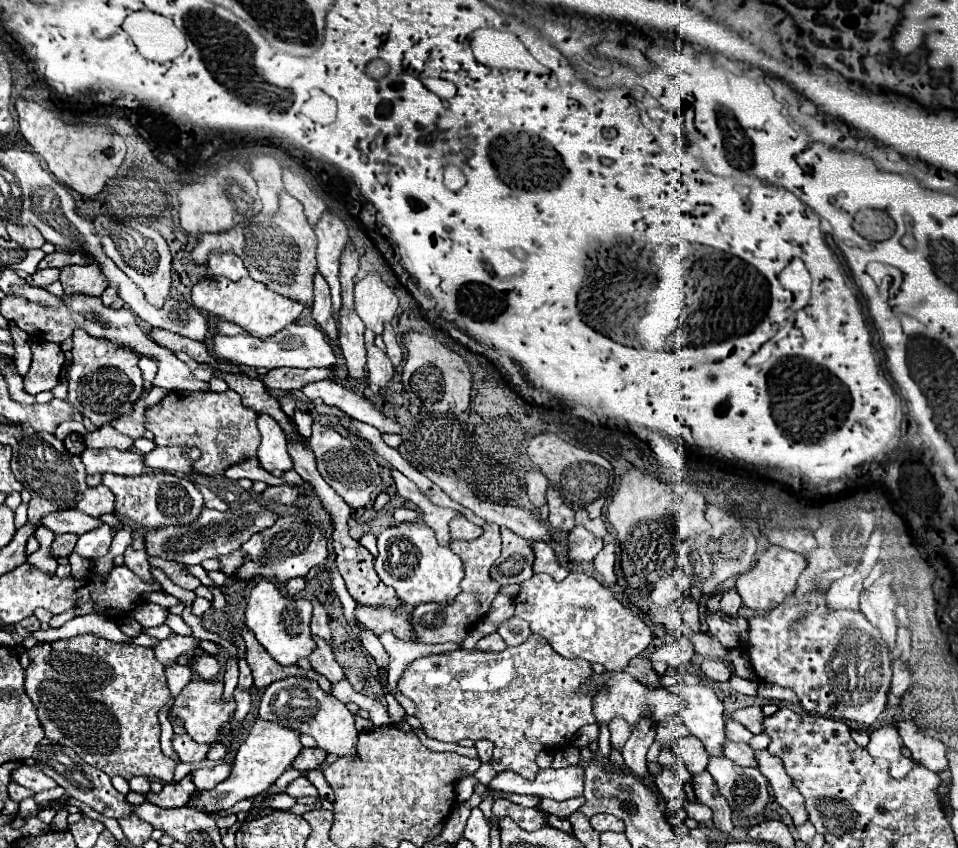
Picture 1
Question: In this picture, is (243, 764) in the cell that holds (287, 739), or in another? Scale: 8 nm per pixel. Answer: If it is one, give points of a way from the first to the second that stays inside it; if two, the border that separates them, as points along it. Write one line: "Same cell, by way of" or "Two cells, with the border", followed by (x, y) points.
Same cell, by way of (264, 749), (240, 756)

